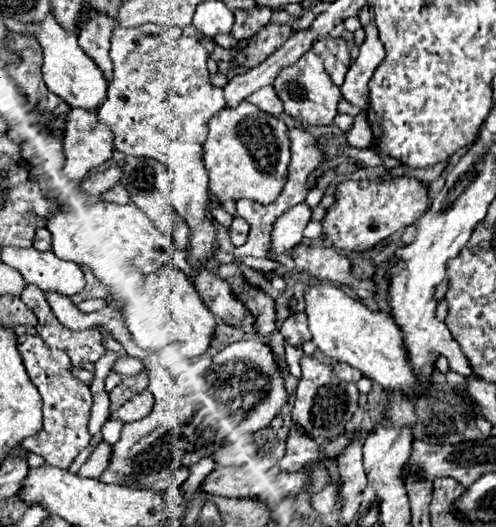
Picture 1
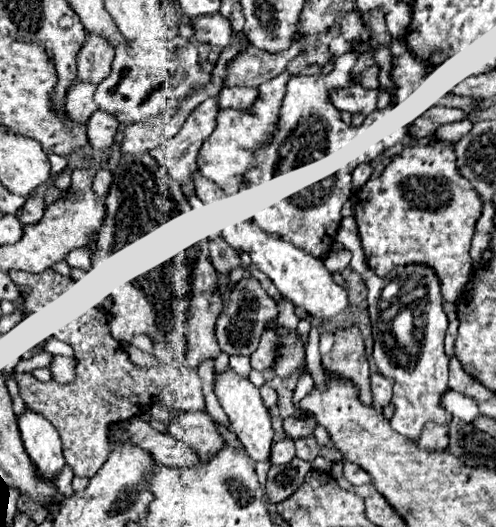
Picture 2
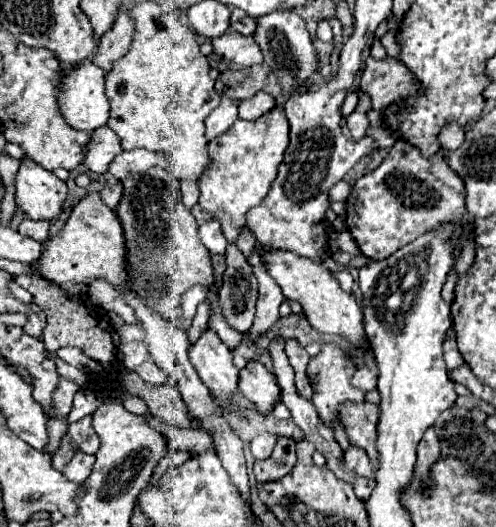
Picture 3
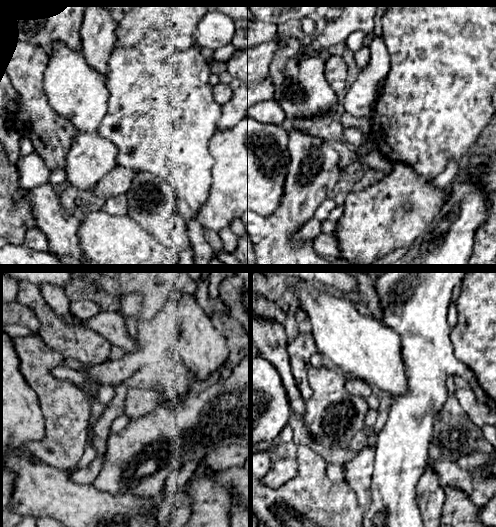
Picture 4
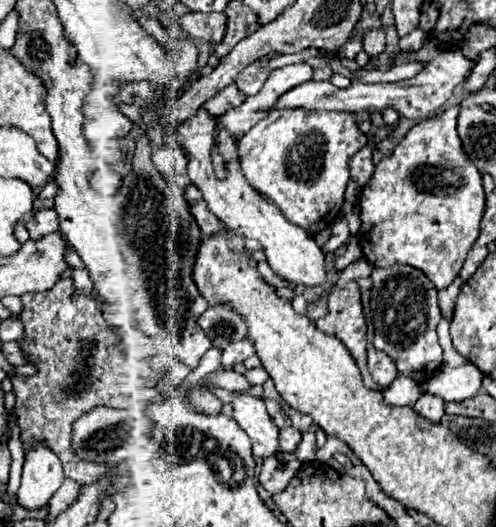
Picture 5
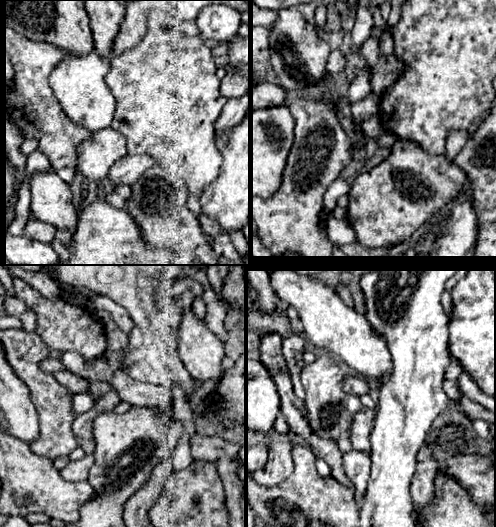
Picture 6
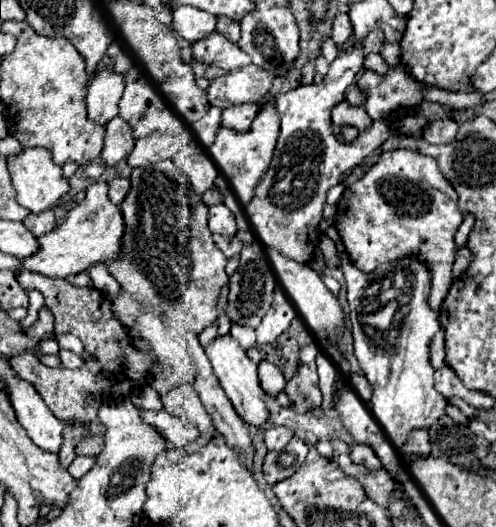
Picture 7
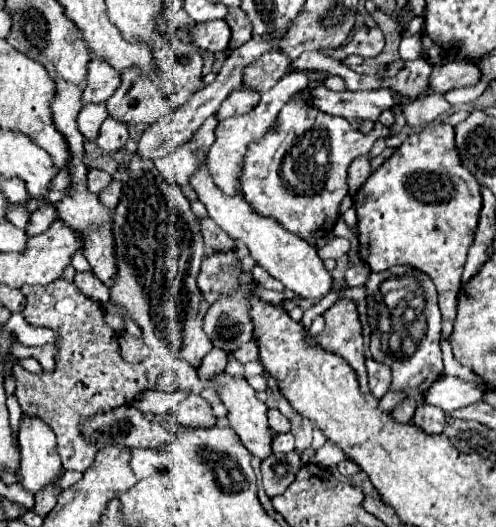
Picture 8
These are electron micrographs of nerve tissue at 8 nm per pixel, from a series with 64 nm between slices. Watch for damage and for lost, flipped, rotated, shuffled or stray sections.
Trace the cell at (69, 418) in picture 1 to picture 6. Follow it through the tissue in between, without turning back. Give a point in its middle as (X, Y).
(23, 352)

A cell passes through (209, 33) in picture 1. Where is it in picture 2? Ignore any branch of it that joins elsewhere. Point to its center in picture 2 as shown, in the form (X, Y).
(195, 2)

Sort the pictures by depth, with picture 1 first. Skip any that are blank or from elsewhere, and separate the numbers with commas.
1, 4, 6, 3, 7, 2, 8, 5

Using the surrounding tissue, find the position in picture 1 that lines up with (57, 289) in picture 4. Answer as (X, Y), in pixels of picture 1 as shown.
(57, 286)

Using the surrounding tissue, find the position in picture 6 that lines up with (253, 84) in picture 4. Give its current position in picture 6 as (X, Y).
(258, 69)

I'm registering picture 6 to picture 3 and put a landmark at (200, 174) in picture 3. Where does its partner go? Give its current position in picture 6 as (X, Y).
(205, 174)

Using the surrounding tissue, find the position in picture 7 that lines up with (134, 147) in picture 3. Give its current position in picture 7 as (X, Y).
(145, 139)

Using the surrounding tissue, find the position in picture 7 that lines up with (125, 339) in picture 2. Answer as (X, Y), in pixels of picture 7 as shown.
(128, 321)

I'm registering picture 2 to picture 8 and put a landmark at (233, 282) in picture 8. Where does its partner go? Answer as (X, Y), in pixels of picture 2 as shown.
(241, 294)

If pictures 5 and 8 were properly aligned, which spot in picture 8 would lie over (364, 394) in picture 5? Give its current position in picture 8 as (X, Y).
(365, 401)

